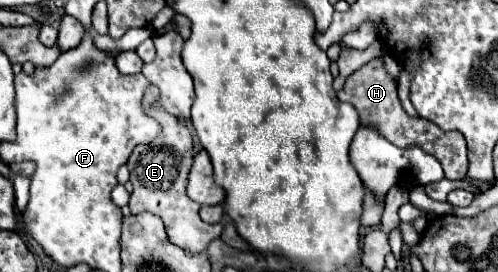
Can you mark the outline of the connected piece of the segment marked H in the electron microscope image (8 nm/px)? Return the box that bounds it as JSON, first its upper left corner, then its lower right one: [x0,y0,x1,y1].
[337,58,467,180]

